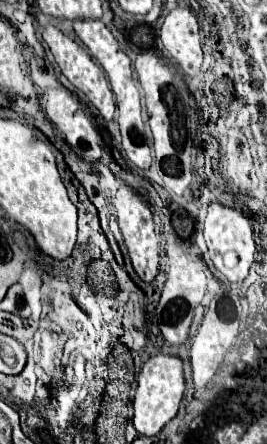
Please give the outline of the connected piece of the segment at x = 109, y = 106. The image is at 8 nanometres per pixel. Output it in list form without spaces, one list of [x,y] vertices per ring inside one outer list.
[[[52,25],[44,27],[42,37],[44,37],[44,41],[48,43],[48,47],[50,47],[52,55],[54,55],[54,61],[58,63],[62,75],[64,75],[78,91],[82,91],[82,93],[90,99],[90,103],[99,111],[103,119],[106,121],[113,120],[114,111],[116,111],[116,101],[114,101],[114,93],[112,93],[112,89],[110,89],[110,83],[108,83],[104,71],[100,69],[100,65],[88,55],[88,51],[86,51],[82,45],[78,45],[76,41],[72,41],[70,37],[66,37],[62,31],[58,31],[58,29],[52,27]]]

